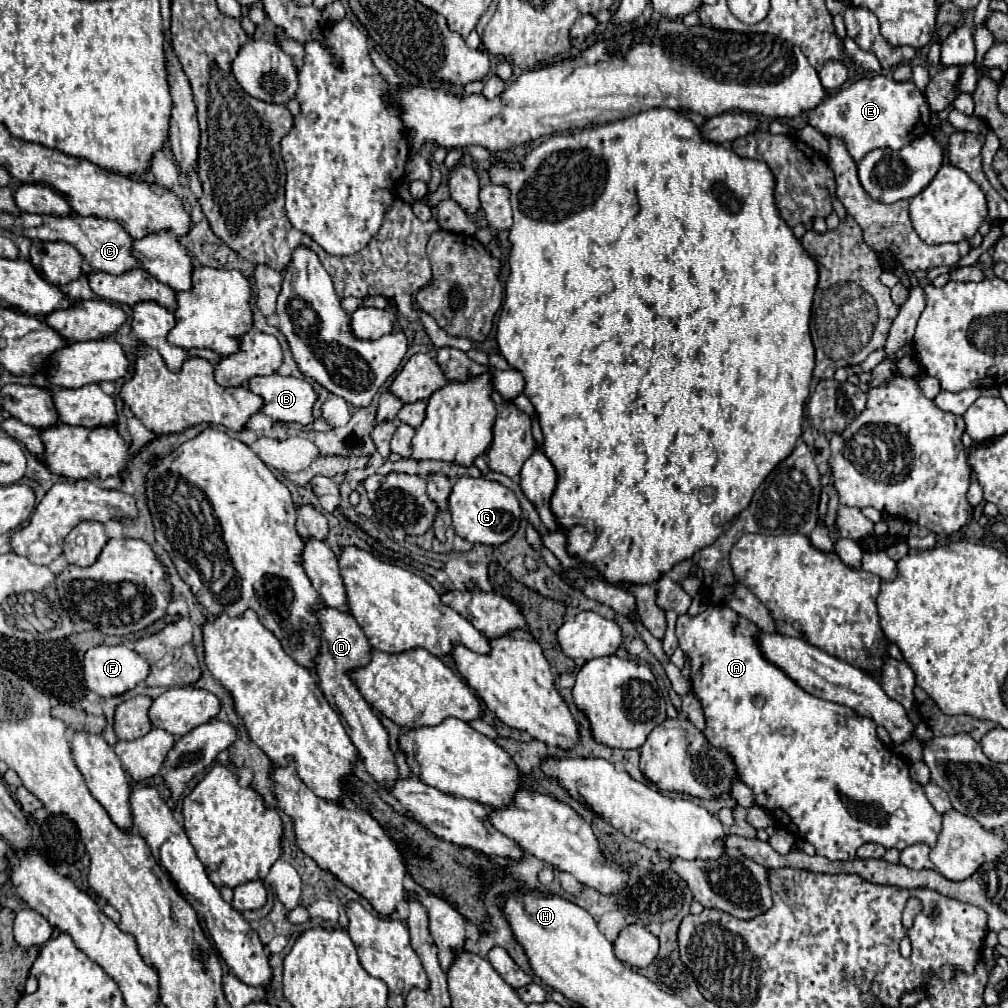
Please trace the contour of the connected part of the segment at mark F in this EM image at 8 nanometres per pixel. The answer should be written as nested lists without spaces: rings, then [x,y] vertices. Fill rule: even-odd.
[[[95,646],[93,650],[87,650],[83,656],[83,674],[85,674],[85,684],[89,690],[97,692],[101,698],[111,698],[111,696],[121,696],[127,690],[133,690],[139,682],[143,682],[151,674],[149,662],[131,650],[129,646]]]

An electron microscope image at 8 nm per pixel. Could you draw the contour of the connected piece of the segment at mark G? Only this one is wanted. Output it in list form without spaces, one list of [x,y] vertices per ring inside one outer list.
[[[461,476],[453,486],[449,506],[451,506],[455,532],[469,542],[479,542],[485,546],[499,546],[511,540],[519,530],[519,524],[523,518],[523,510],[515,492],[483,476],[481,478]]]

